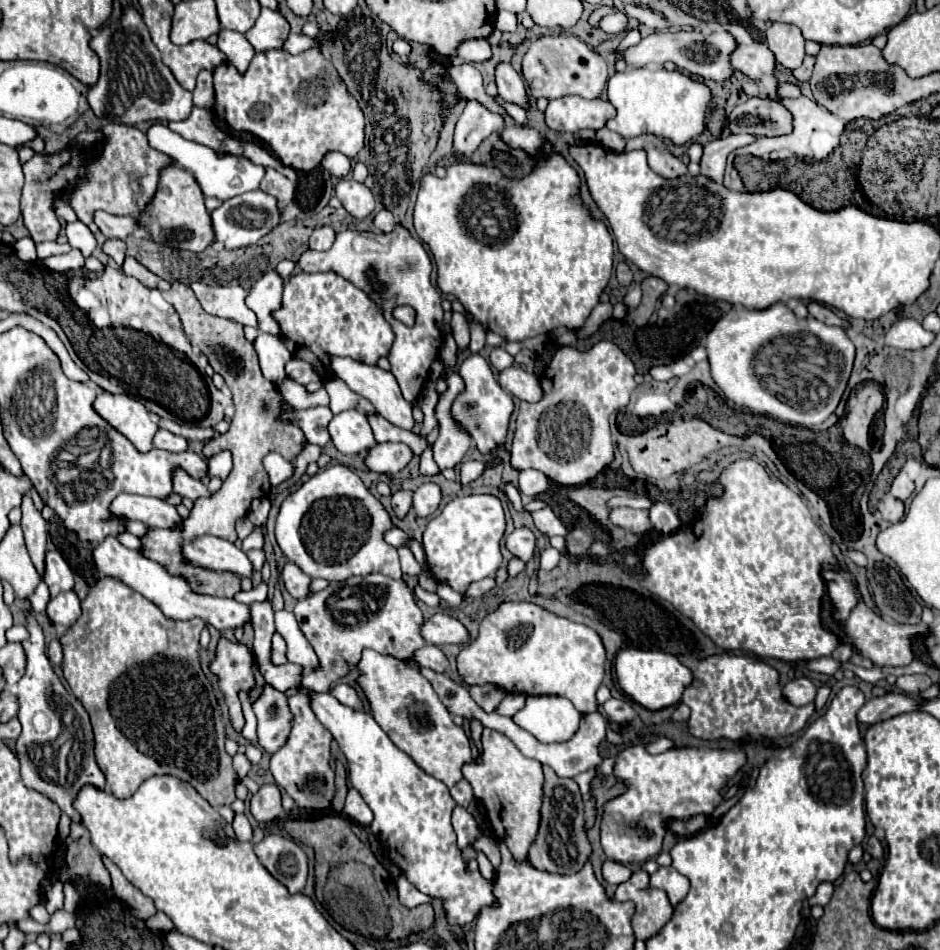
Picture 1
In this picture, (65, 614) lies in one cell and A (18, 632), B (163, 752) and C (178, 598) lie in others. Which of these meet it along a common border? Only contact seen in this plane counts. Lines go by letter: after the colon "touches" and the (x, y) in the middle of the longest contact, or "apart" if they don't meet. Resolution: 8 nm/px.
A: apart
B: touches (76, 618)
C: apart

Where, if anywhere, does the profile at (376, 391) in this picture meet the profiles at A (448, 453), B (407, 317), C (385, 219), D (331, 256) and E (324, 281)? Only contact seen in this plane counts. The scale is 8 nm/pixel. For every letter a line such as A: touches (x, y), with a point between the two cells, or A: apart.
A: apart
B: apart
C: apart
D: touches (400, 389)
E: touches (346, 356)

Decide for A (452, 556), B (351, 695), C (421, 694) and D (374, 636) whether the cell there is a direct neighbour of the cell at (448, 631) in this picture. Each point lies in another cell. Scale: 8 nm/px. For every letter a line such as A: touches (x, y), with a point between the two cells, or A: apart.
A: apart
B: apart
C: apart
D: touches (421, 633)

